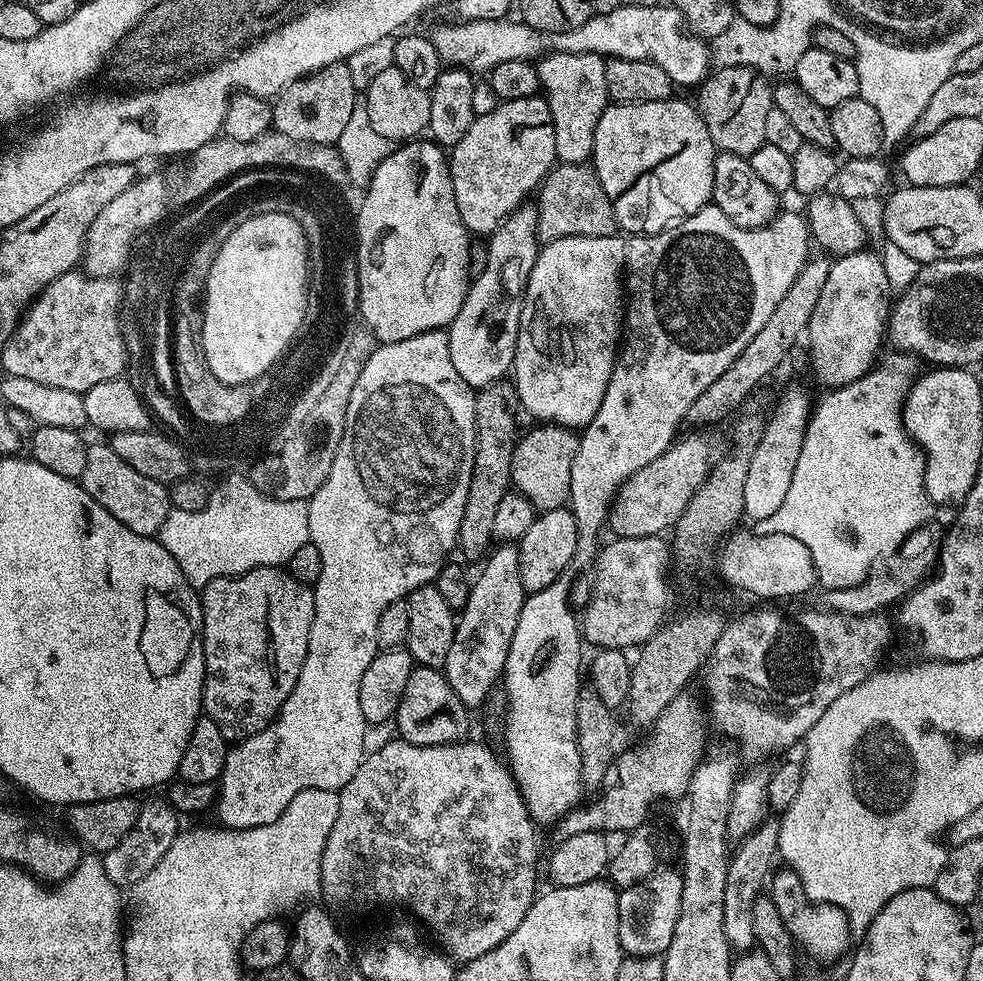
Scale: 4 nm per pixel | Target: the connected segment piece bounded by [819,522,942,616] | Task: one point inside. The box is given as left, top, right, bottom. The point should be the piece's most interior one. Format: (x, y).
(893, 576)

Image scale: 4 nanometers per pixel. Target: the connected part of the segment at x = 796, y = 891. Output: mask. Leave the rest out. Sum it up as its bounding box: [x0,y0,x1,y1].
[770,866,854,960]

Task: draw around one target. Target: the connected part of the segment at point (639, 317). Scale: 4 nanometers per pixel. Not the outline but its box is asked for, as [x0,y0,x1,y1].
[568,206,810,565]

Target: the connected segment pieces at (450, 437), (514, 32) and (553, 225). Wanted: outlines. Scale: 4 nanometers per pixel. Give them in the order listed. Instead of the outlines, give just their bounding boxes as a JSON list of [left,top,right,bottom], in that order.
[[216,332,476,829],[430,2,710,86],[535,163,618,241]]

